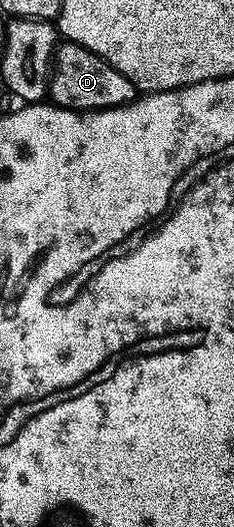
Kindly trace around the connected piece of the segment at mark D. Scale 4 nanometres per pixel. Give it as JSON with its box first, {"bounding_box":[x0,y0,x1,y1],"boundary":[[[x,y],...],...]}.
{"bounding_box":[48,40,137,111],"boundary":[[[62,40],[53,54],[53,68],[49,79],[48,98],[62,109],[79,111],[91,109],[109,109],[112,106],[125,105],[134,100],[137,90],[134,84],[109,63],[99,59],[95,51],[87,51],[74,41]]]}

